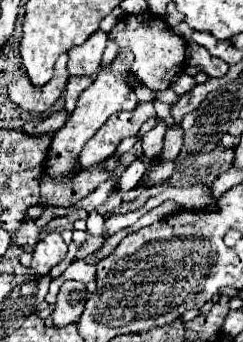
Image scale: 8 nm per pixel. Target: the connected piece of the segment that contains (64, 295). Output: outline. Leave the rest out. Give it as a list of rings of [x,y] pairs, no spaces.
[[[68,280],[62,284],[62,290],[58,294],[58,302],[54,304],[54,326],[68,326],[76,324],[86,304],[86,284]]]

